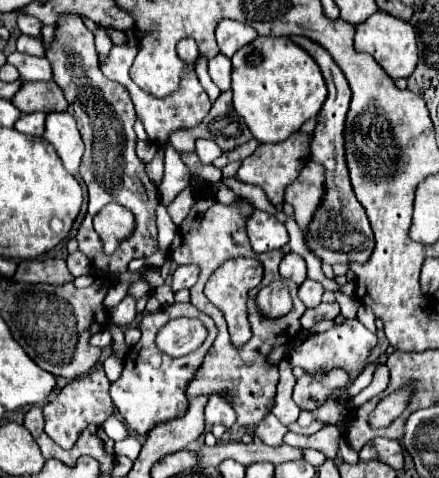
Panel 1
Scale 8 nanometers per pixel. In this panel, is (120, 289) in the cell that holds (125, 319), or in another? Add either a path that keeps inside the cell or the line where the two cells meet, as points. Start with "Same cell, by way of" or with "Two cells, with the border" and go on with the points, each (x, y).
Two cells, with the border (107, 311), (110, 311), (115, 305), (118, 305), (127, 295)

